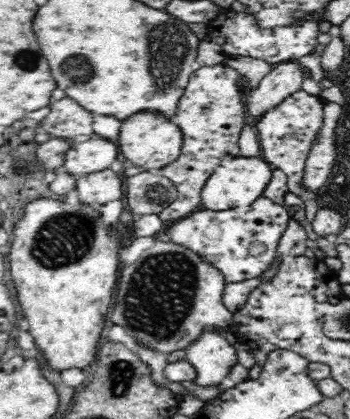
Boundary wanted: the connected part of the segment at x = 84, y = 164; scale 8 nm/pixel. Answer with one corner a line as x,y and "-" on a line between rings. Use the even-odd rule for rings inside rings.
80,138
75,141
64,161
67,173
78,177
107,169
118,157
120,148
109,139

